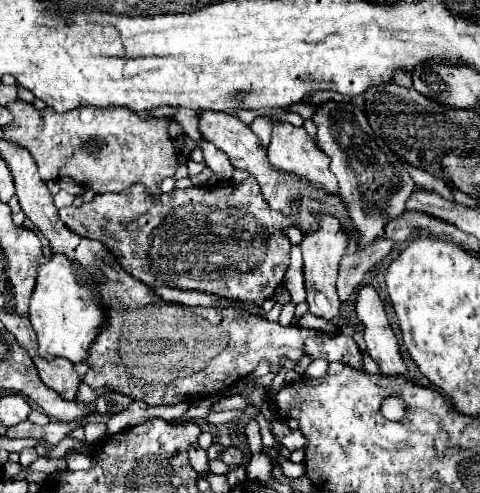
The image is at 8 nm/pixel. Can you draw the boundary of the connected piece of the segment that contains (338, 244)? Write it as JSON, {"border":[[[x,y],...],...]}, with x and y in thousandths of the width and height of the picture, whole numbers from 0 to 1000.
{"border":[[[681,436],[681,444],[665,444],[665,465],[640,469],[631,489],[627,489],[644,631],[660,643],[681,647],[681,651],[690,651],[706,635],[710,611],[706,611],[702,590],[698,590],[698,566],[706,554],[706,525],[715,521],[723,497],[727,497],[723,469],[715,469],[715,460],[706,460],[706,448],[690,444],[690,436]]]}

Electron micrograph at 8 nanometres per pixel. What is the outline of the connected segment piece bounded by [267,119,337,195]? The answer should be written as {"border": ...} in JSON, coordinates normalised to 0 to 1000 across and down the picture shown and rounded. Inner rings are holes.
{"border":[[[565,241],[569,249],[569,266],[565,266],[565,290],[556,298],[556,318],[560,331],[577,343],[615,351],[631,363],[640,363],[652,375],[665,375],[669,383],[677,383],[690,396],[702,396],[702,371],[698,371],[698,355],[690,355],[685,347],[685,323],[681,314],[673,314],[673,306],[665,306],[652,290],[652,282],[640,274],[635,258],[615,258],[598,245],[581,245],[581,241]]]}

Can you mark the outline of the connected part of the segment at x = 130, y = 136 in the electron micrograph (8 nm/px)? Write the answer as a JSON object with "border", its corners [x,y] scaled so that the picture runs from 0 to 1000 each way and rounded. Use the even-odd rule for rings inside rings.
{"border":[[[35,201],[15,213],[27,245],[10,258],[6,282],[52,298],[81,339],[90,367],[115,367],[123,359],[148,359],[160,371],[185,379],[194,391],[256,387],[281,371],[306,379],[315,400],[335,400],[331,371],[365,355],[373,331],[373,302],[348,274],[348,241],[294,245],[285,229],[260,217],[165,217],[140,229],[106,225],[106,217],[77,221],[69,209]]]}

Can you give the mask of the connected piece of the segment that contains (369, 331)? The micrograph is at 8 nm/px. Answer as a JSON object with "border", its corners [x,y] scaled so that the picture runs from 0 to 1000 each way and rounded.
{"border":[[[756,578],[744,590],[740,635],[760,663],[756,688],[765,716],[785,732],[798,761],[844,761],[848,744],[835,728],[827,684],[806,651],[798,611],[790,606],[777,578]]]}

